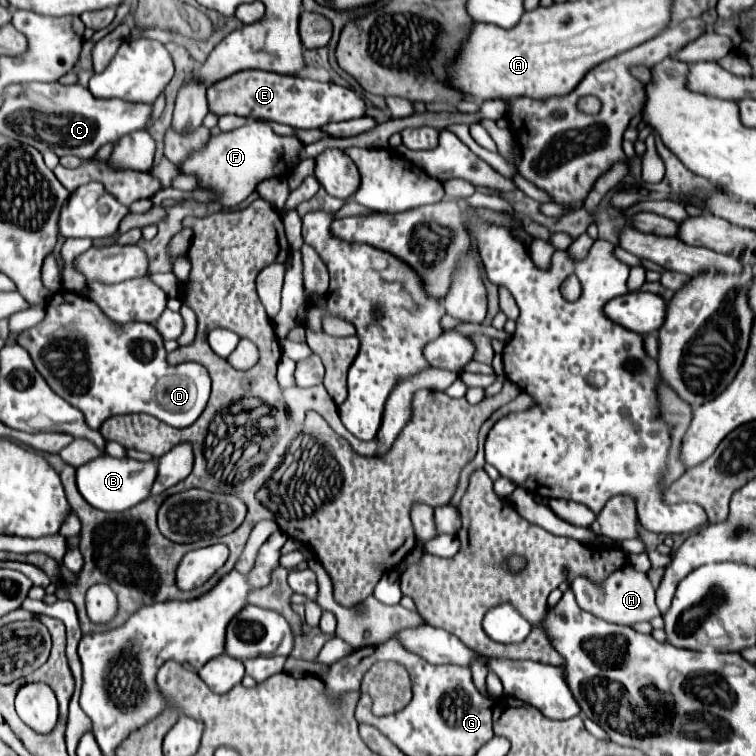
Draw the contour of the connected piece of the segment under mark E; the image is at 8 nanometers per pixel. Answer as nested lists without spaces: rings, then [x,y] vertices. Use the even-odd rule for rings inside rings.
[[[248,69],[208,87],[208,107],[216,115],[240,115],[268,119],[294,129],[320,129],[328,123],[350,121],[366,115],[366,103],[356,91],[334,83],[320,83],[298,75],[280,75],[260,69]]]

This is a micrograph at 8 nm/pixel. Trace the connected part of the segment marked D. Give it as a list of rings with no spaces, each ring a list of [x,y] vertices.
[[[58,291],[46,305],[46,317],[40,325],[18,335],[18,343],[30,353],[36,369],[48,385],[70,405],[80,409],[90,429],[98,431],[108,415],[148,413],[172,427],[190,427],[204,411],[210,397],[208,371],[198,363],[170,365],[166,361],[164,339],[150,323],[128,323],[128,327],[112,327],[100,307],[72,291]]]

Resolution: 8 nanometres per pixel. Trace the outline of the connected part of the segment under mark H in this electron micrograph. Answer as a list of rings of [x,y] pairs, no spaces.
[[[627,565],[622,571],[616,571],[608,577],[608,583],[604,587],[592,587],[588,579],[576,579],[572,581],[572,591],[576,597],[576,603],[580,609],[608,621],[608,623],[618,623],[618,625],[628,625],[632,627],[634,623],[640,621],[652,621],[654,617],[660,615],[656,601],[654,601],[654,587],[646,573],[638,573]]]

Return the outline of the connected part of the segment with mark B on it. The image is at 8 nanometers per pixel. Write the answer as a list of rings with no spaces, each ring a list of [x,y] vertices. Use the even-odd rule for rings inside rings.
[[[104,455],[104,457],[96,457],[92,461],[88,461],[86,465],[78,467],[76,471],[76,485],[78,485],[78,491],[80,495],[96,509],[100,511],[126,511],[134,505],[138,505],[140,501],[144,501],[148,495],[150,495],[150,487],[152,487],[152,479],[156,477],[156,459],[152,461],[136,461],[136,459],[114,459],[110,455]]]

